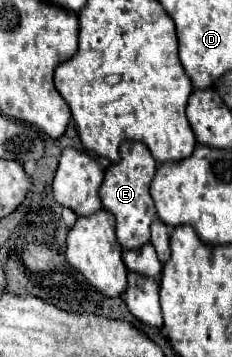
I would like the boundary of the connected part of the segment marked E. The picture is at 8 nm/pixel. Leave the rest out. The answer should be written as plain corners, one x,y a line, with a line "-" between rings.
123,141
121,143
121,161
111,163
105,171
105,181
99,191
103,209
111,211
117,219
117,239
123,249
139,249
141,245
149,243
149,225
157,217
153,199
149,195
149,185
153,173
157,169
157,161
153,159
151,151
141,141

